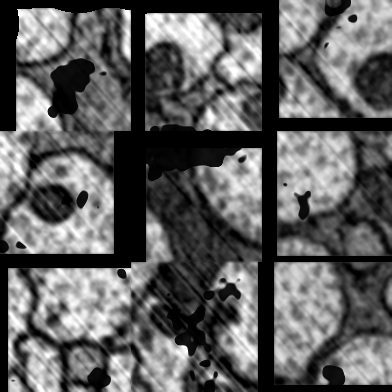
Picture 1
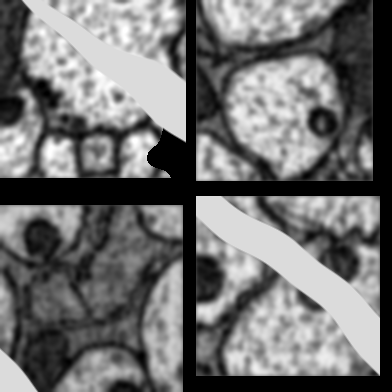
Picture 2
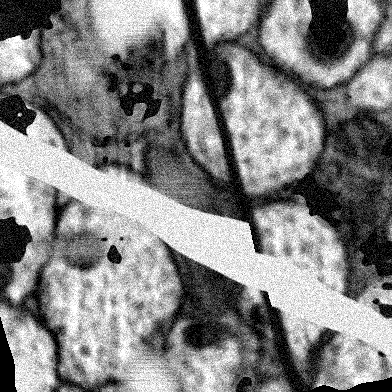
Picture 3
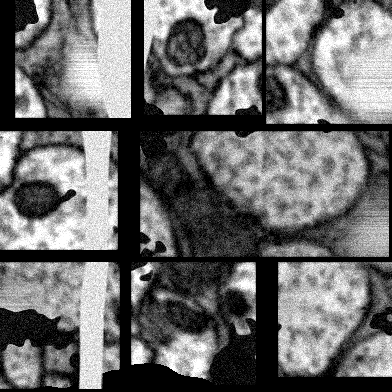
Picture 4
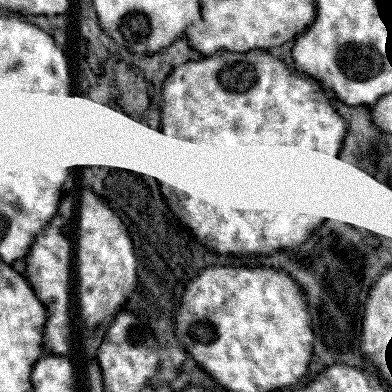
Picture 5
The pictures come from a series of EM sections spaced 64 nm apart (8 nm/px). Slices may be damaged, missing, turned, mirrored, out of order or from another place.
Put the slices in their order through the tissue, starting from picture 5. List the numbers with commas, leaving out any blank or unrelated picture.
5, 2, 3, 1, 4

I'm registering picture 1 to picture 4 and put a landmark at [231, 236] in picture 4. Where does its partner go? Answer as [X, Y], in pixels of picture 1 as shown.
[219, 256]

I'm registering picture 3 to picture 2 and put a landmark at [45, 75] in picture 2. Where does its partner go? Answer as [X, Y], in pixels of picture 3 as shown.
[157, 313]

